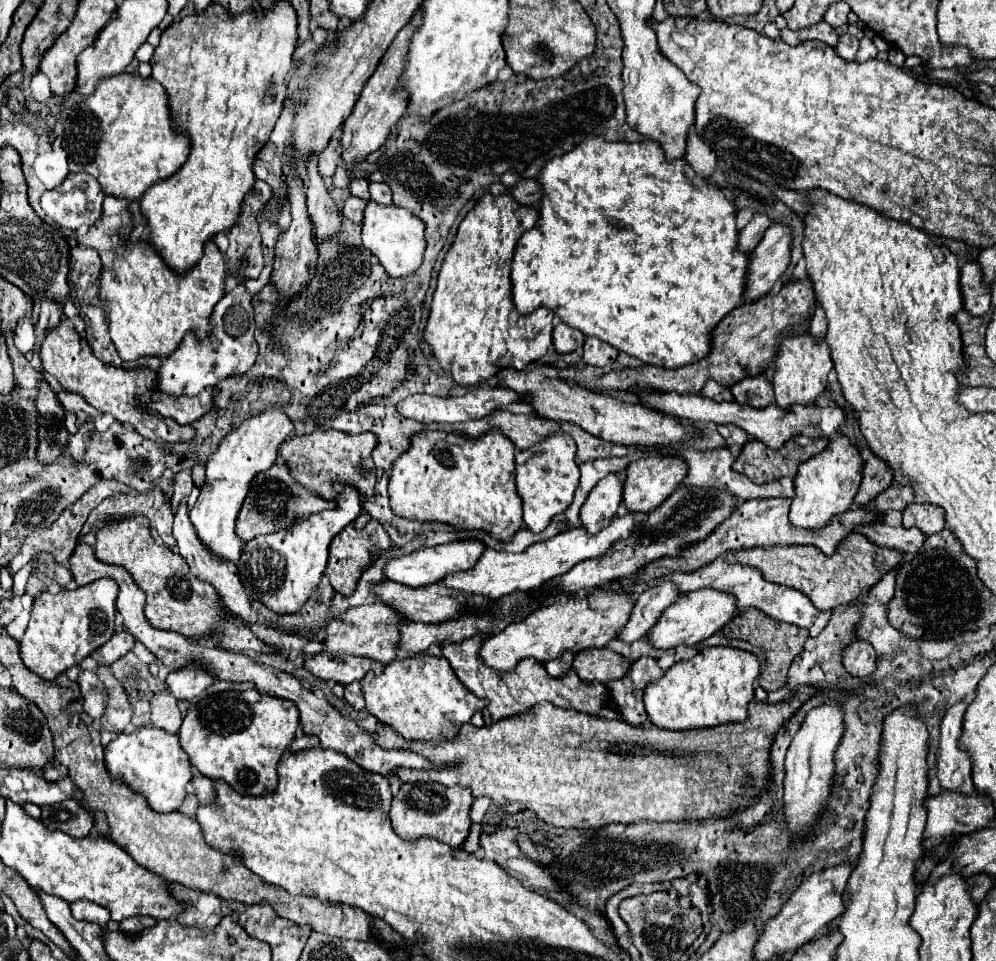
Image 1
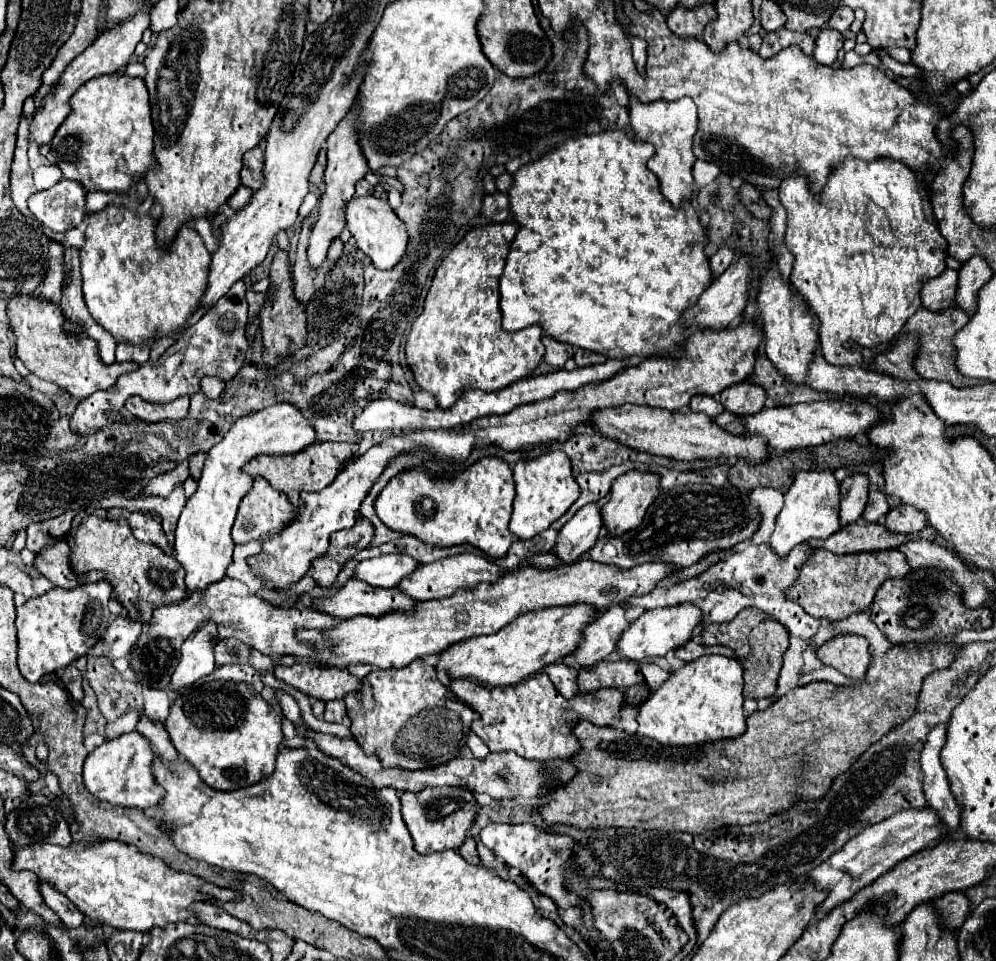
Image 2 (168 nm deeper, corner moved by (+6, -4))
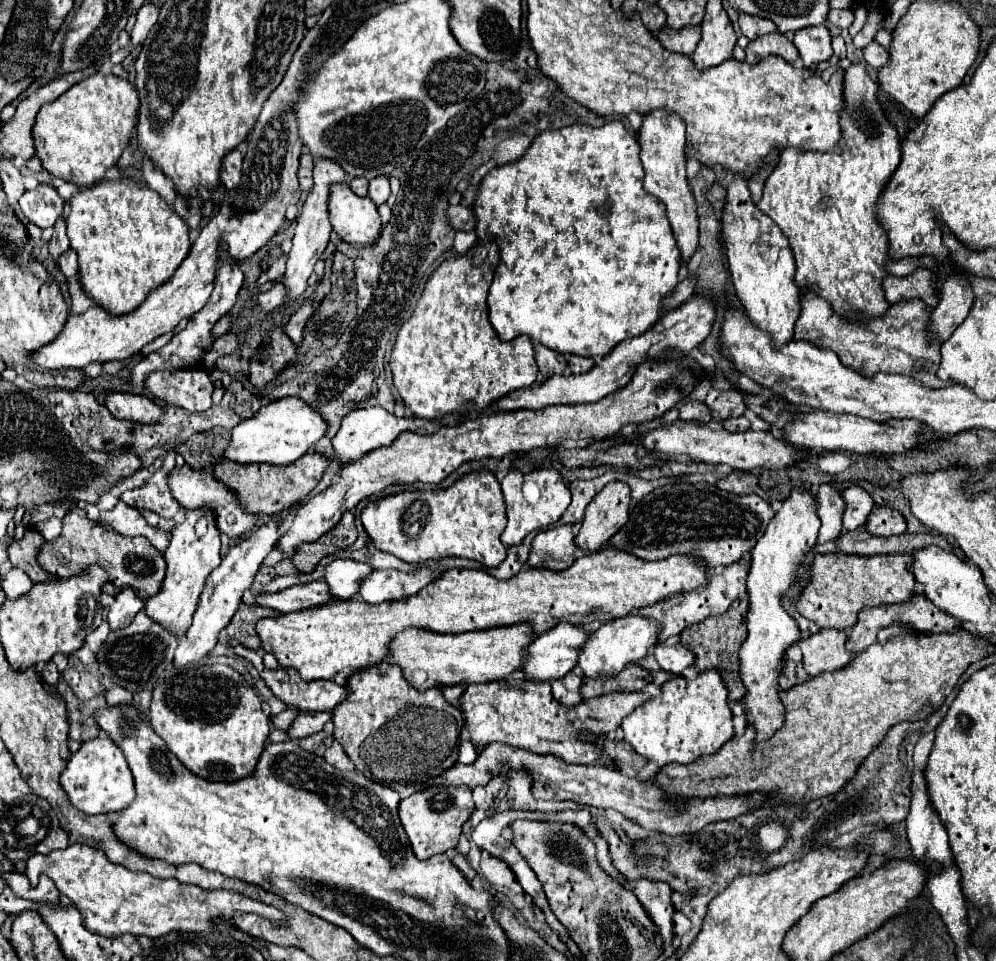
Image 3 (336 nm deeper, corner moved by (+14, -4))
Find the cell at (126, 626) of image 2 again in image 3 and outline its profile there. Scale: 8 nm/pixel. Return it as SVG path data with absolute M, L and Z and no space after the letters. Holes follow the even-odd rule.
M122 589L122 593L118 593L114 605L110 607L108 613L108 623L110 629L124 629L132 623L134 615L144 607L144 601L132 591L132 589Z

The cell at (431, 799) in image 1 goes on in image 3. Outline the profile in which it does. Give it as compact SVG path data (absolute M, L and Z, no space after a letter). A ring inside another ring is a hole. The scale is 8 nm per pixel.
M434 785L424 791L416 791L400 801L400 821L406 829L410 845L418 859L428 859L432 855L444 853L458 845L462 825L470 817L474 807L472 791L466 787L446 787Z

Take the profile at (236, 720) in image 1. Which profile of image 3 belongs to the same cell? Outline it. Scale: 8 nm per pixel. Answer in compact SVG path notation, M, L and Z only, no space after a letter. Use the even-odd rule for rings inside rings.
M228 665L192 667L156 685L150 703L150 723L182 765L208 781L250 777L270 733L270 717L264 715L260 697Z

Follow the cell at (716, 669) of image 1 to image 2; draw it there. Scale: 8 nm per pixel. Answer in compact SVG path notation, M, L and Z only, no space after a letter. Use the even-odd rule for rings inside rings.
M704 655L670 673L666 683L642 703L636 733L664 747L692 747L734 739L746 731L742 703L742 665L730 657Z

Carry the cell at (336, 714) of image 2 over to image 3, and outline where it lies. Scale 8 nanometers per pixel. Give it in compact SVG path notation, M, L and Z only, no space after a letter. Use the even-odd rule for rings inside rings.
M302 711L294 723L290 725L288 729L288 737L290 739L302 739L302 737L308 737L312 733L318 733L324 729L324 725L332 719L330 713L326 711Z

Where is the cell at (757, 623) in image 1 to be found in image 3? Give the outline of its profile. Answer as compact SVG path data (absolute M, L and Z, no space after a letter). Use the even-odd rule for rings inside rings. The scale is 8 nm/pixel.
M734 601L734 605L730 605L730 609L722 617L708 617L702 623L686 627L680 635L682 639L680 643L696 655L696 667L700 671L718 669L722 673L724 683L730 689L728 697L730 701L740 701L746 695L746 685L740 679L740 659L738 659L738 651L748 637L746 613L748 613L748 601Z

